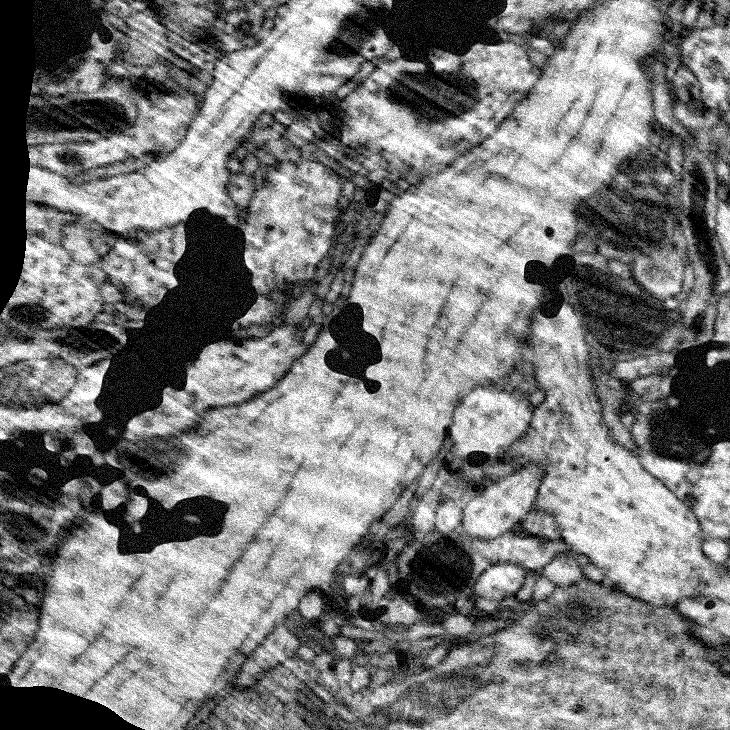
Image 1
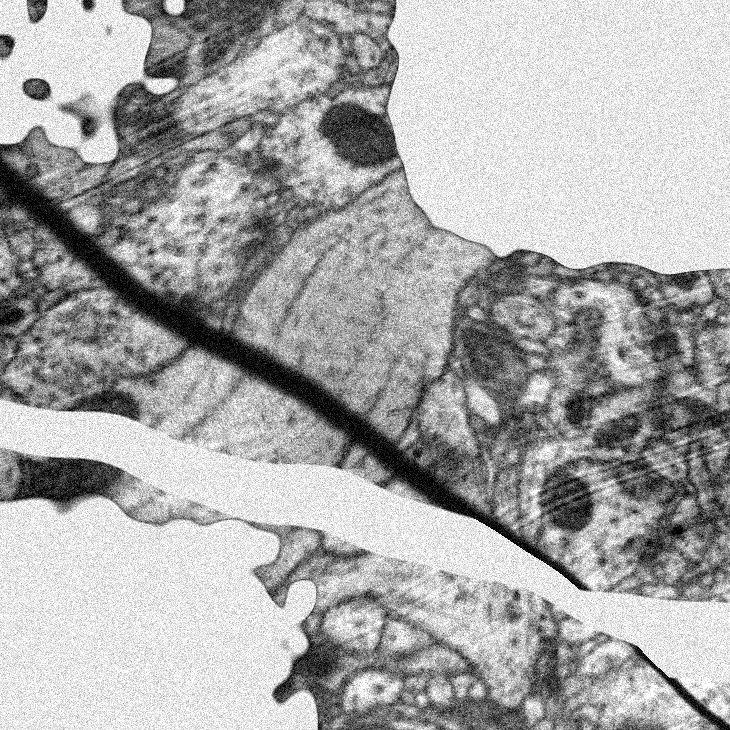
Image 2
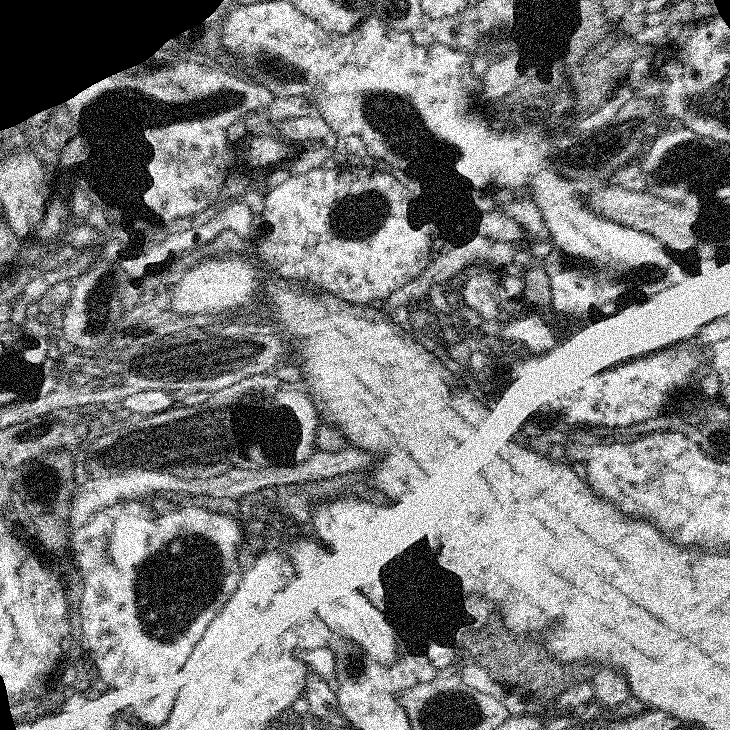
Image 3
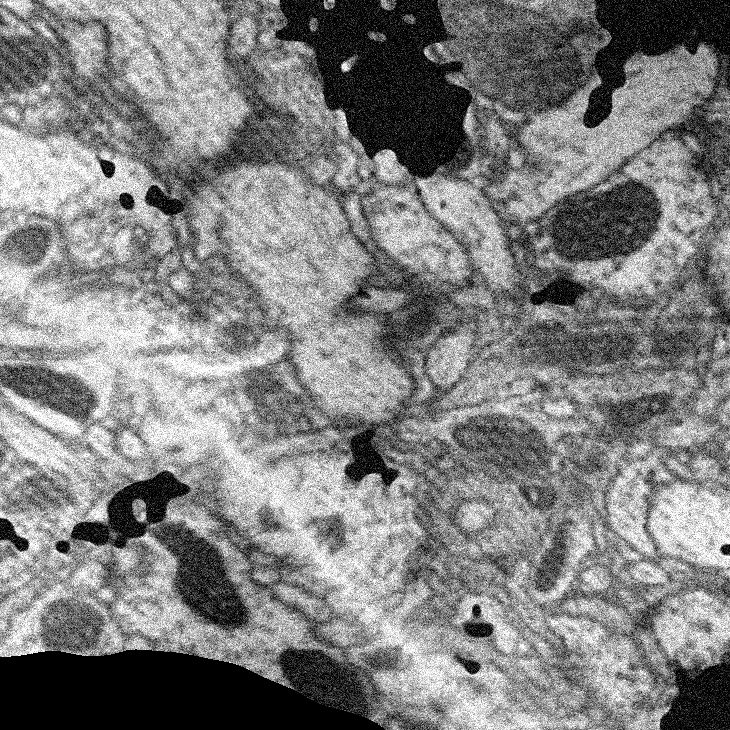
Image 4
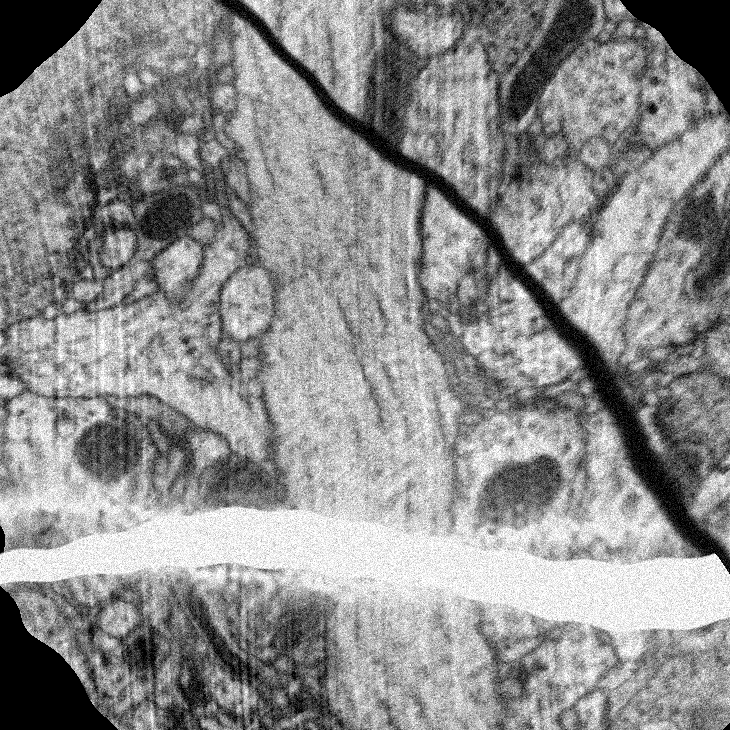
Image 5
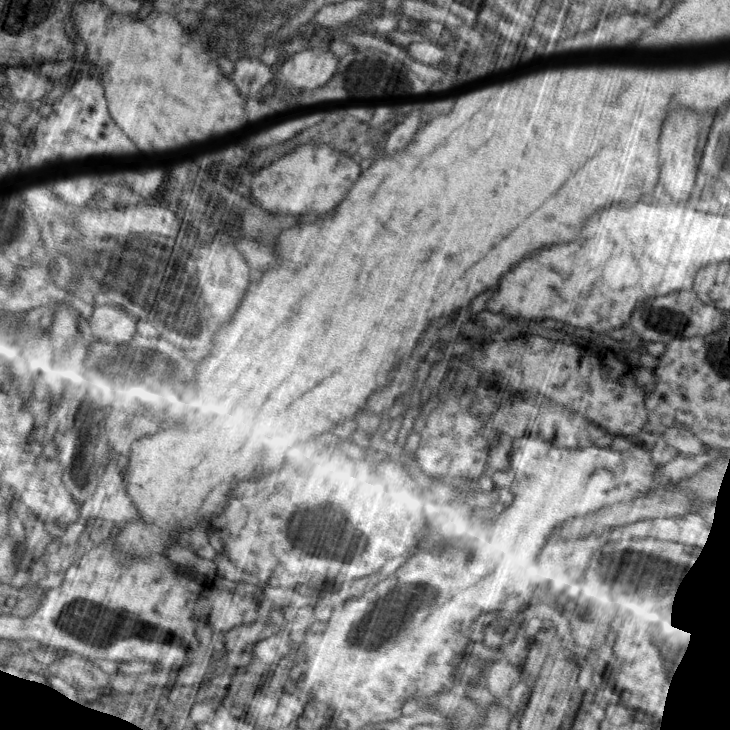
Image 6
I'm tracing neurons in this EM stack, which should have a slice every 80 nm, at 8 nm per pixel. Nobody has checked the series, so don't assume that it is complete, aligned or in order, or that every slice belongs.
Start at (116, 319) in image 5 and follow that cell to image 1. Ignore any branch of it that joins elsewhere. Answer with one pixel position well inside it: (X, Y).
(612, 511)

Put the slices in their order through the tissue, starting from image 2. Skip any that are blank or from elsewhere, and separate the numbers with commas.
2, 5, 1, 6, 3, 4

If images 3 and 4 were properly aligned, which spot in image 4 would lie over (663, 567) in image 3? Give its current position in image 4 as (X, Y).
(157, 130)

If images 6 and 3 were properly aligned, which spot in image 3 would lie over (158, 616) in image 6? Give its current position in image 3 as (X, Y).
(195, 132)

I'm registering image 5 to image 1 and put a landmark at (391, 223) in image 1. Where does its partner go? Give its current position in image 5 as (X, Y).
(440, 396)

